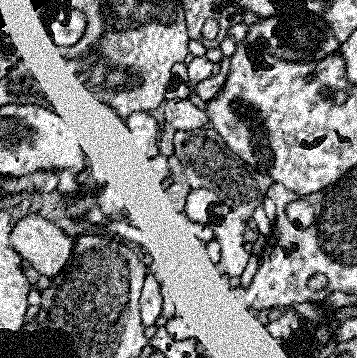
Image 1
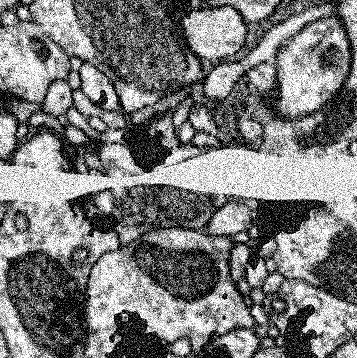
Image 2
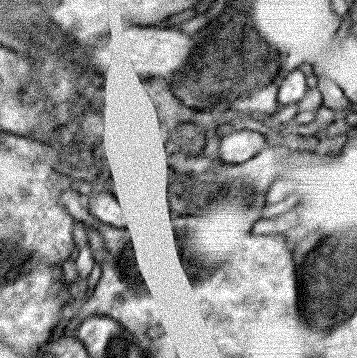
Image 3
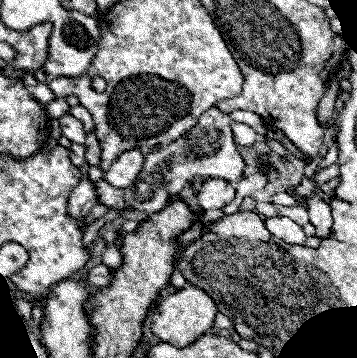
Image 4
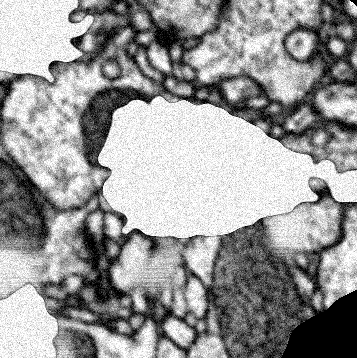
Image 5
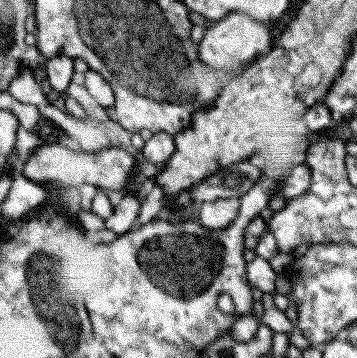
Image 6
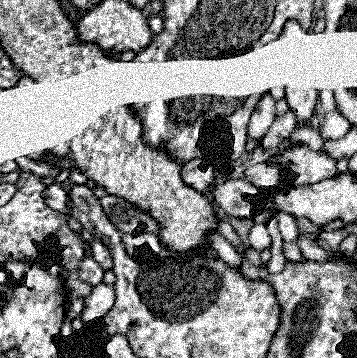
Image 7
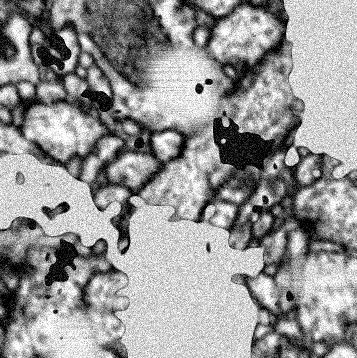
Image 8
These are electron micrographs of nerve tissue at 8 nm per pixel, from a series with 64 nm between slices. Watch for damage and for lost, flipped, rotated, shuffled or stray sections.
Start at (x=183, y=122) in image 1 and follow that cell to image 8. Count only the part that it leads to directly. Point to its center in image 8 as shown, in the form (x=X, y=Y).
(x=218, y=218)

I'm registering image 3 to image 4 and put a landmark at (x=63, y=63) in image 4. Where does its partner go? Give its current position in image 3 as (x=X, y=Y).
(x=92, y=333)

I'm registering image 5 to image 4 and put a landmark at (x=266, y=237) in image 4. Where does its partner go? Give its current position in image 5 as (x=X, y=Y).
(x=206, y=280)

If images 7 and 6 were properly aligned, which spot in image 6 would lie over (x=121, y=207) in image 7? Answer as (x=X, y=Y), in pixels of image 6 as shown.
(x=239, y=174)

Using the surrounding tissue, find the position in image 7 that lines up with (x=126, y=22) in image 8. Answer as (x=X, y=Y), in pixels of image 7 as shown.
(x=229, y=15)

